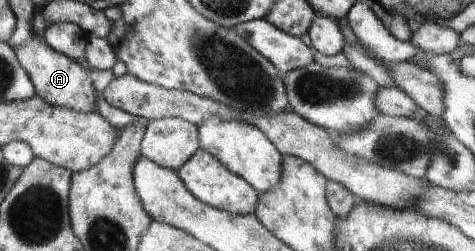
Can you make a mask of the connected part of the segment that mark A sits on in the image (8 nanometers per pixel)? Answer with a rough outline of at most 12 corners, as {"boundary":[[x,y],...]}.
{"boundary":[[39,35],[16,55],[47,103],[95,113],[111,70],[81,66]]}

